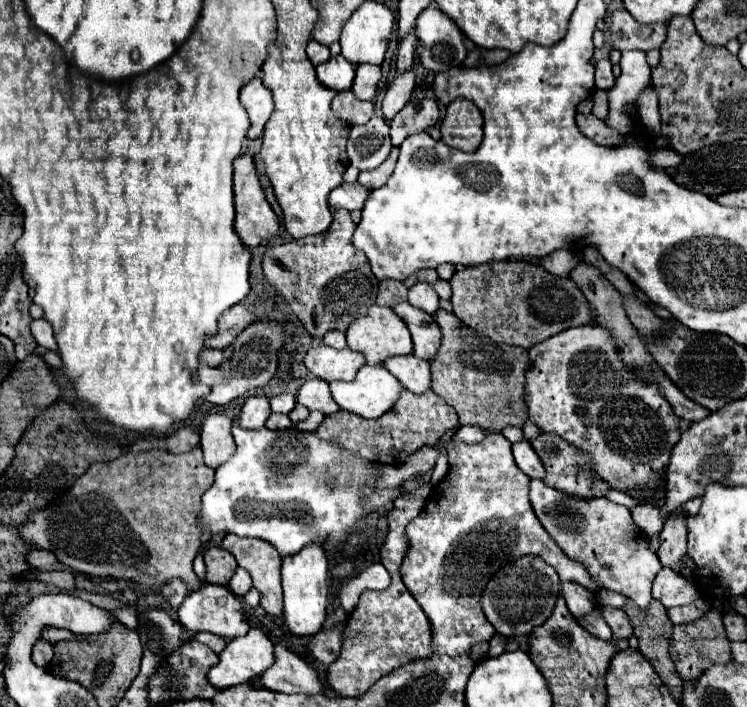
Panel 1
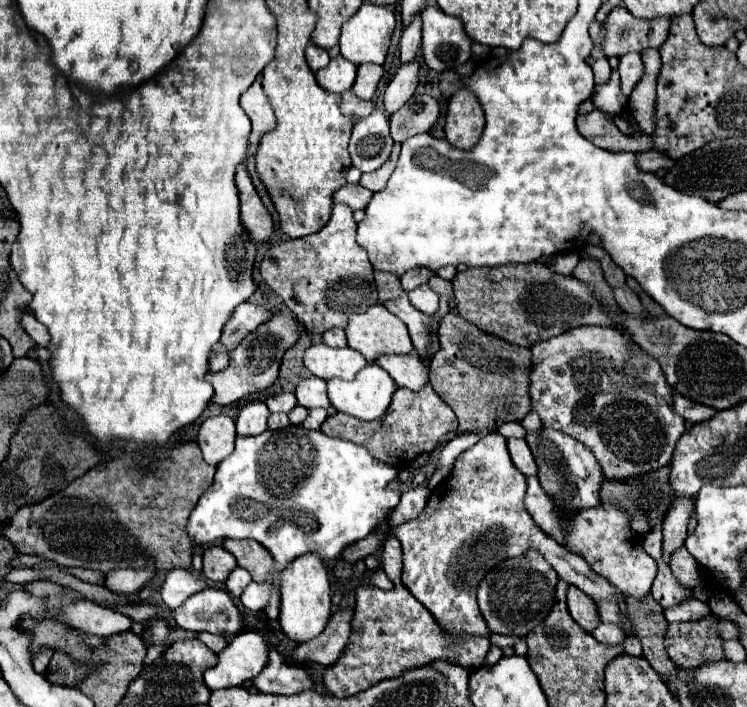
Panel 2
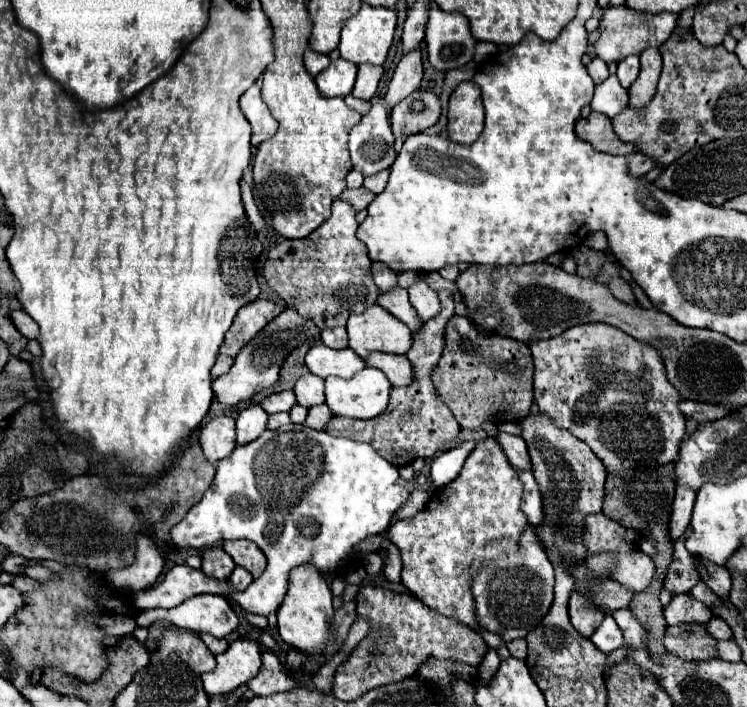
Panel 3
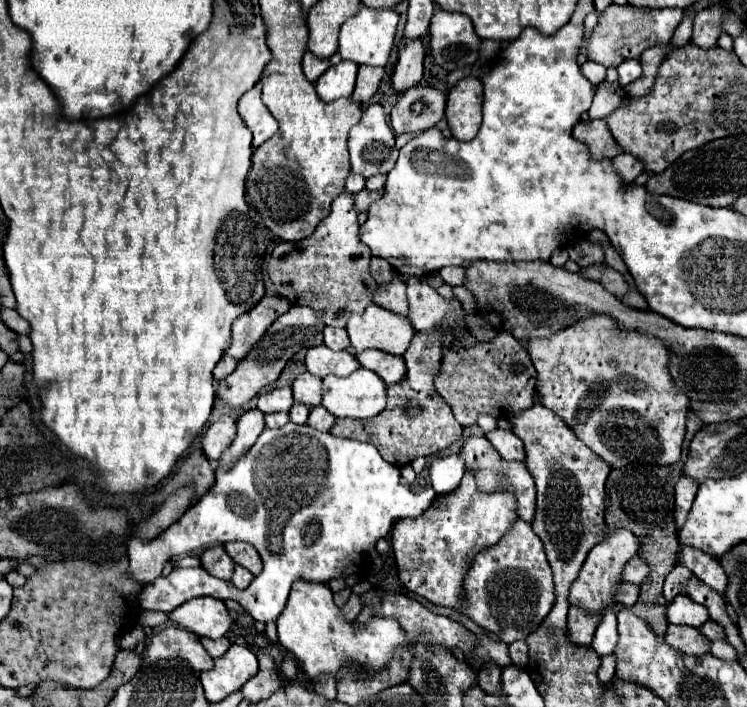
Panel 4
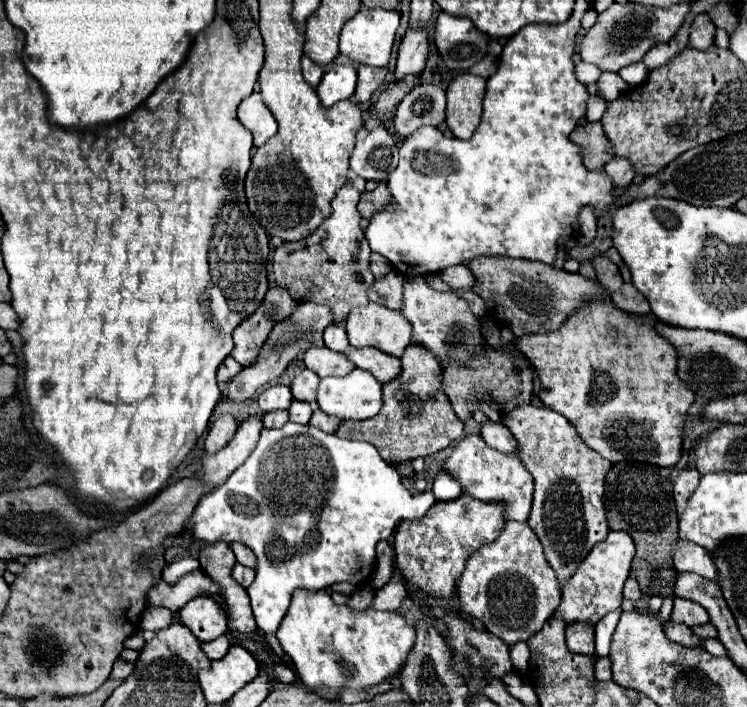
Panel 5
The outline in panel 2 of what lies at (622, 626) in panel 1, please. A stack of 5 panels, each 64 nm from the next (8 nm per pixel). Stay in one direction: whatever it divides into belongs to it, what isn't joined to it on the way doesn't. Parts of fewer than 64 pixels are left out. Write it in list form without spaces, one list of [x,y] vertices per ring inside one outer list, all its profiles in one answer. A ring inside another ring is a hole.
[[[498,432],[480,438],[476,446],[458,458],[452,474],[432,490],[420,516],[390,528],[390,534],[400,540],[404,552],[404,586],[432,612],[448,634],[488,636],[490,630],[480,616],[476,602],[476,584],[502,560],[522,556],[528,548],[538,548],[562,580],[574,584],[596,602],[602,622],[622,626],[618,598],[624,594],[596,574],[584,558],[568,552],[554,538],[546,536],[528,516],[524,494],[526,476],[512,464],[506,450],[506,438]]]

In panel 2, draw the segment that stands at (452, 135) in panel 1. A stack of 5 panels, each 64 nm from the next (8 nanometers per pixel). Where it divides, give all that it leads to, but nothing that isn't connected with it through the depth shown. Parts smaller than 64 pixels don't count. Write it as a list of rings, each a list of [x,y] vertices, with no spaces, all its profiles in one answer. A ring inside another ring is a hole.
[[[468,88],[456,90],[448,102],[448,116],[444,126],[446,140],[460,150],[470,150],[480,140],[482,128],[484,110],[478,98]]]

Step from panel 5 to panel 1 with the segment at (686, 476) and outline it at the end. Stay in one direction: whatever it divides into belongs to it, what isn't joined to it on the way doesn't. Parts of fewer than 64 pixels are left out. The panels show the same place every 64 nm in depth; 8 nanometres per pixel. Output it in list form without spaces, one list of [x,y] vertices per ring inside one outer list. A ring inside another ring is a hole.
[[[670,514],[664,522],[664,528],[660,532],[660,548],[658,558],[662,566],[668,566],[672,570],[680,568],[680,560],[686,554],[686,516]]]

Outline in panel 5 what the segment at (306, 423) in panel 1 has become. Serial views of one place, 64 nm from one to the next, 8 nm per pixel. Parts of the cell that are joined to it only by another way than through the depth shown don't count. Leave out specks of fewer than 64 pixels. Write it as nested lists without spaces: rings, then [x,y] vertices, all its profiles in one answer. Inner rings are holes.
[[[316,408],[312,418],[310,418],[310,426],[316,426],[320,428],[322,432],[328,432],[328,434],[334,434],[334,430],[340,426],[340,418],[334,418],[334,416],[328,416],[328,414],[320,414],[320,410]]]

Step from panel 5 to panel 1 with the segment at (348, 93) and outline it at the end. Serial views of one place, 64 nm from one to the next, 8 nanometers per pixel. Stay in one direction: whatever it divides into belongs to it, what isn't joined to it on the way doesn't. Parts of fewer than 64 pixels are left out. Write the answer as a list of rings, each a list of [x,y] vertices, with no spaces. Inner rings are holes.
[[[342,54],[332,56],[328,62],[316,66],[320,84],[324,84],[336,92],[350,90],[350,86],[354,82],[354,70],[356,70],[356,66],[352,66]]]

